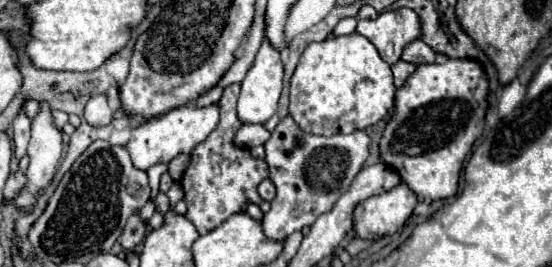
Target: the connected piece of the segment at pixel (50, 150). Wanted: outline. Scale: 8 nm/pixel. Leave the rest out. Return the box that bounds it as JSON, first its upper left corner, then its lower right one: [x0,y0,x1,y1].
[16,101,62,211]

